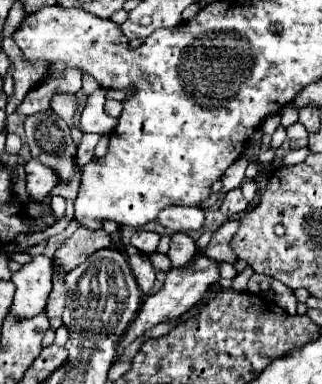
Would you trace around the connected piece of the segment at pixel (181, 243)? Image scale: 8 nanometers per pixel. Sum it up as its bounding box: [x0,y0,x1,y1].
[167,233,197,269]

